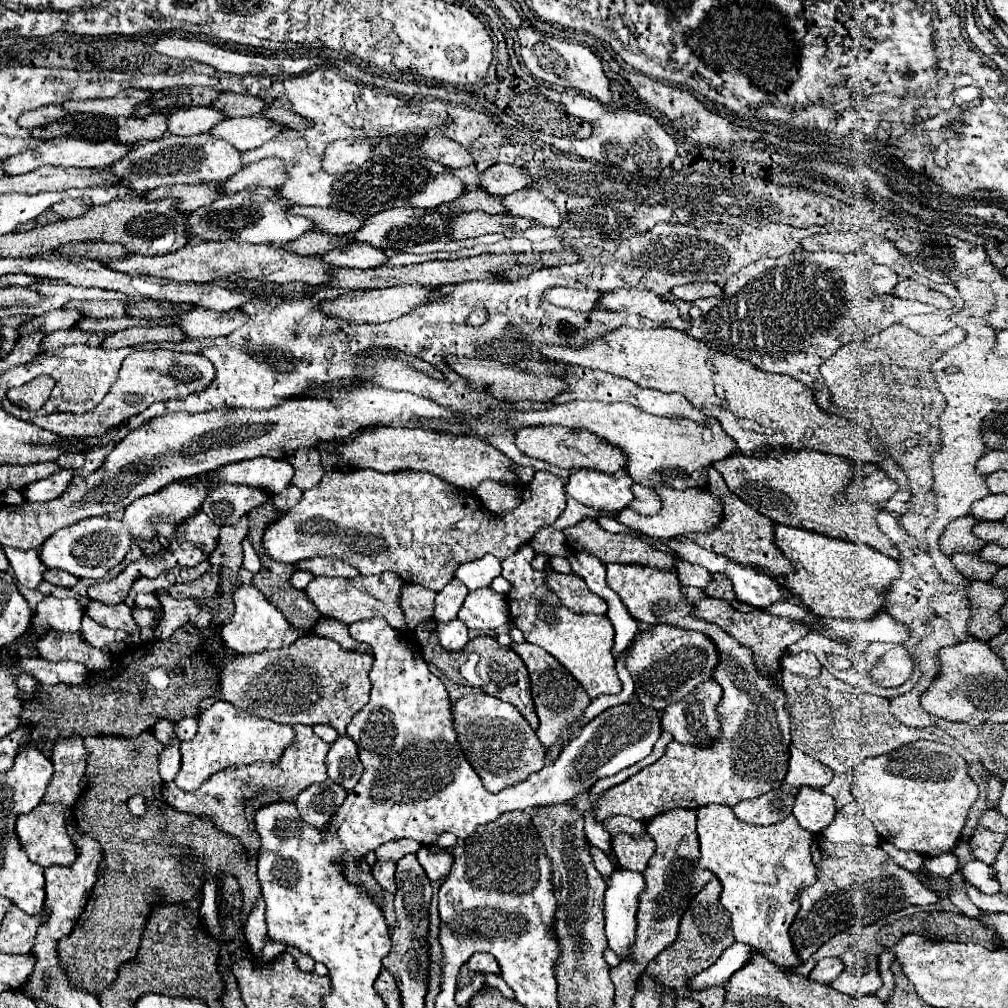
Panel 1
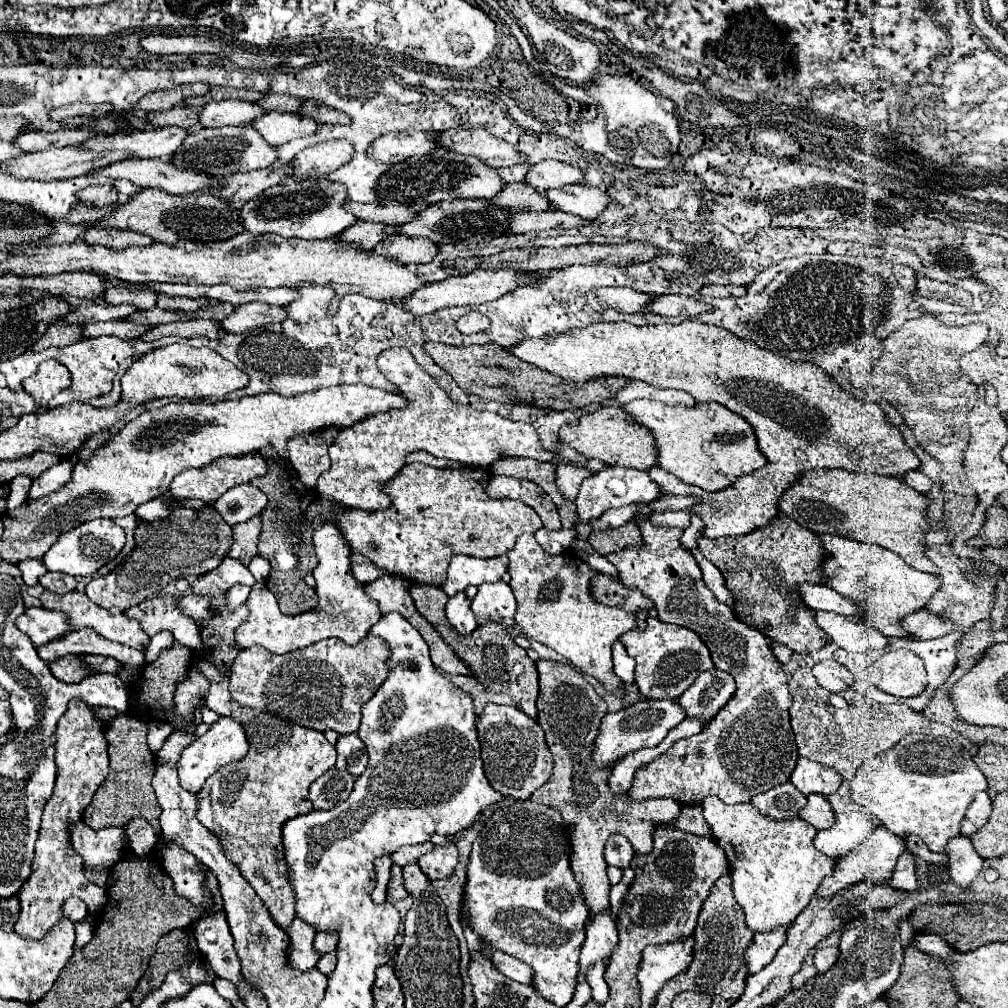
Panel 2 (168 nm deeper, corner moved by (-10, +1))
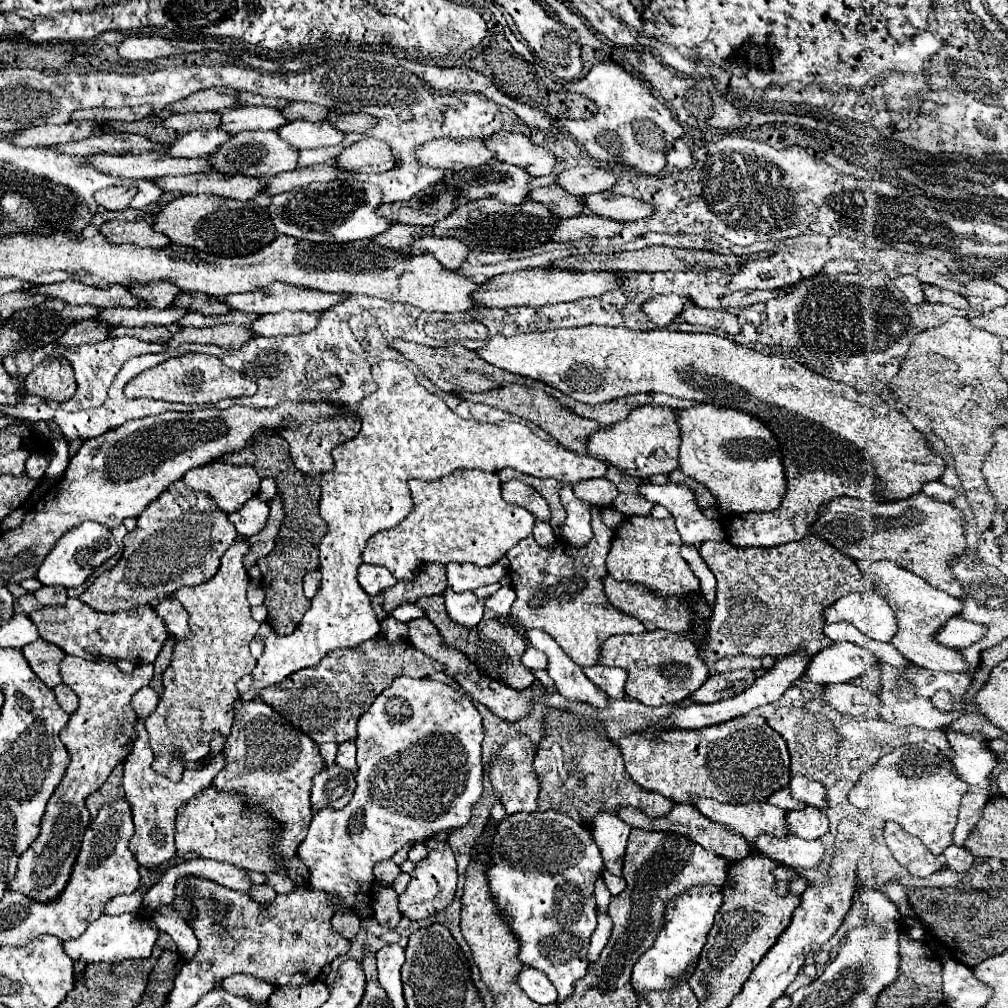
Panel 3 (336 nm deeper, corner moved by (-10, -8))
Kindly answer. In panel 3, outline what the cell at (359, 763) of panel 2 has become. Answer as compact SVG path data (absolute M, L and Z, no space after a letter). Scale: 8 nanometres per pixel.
M344 742L338 744L338 756L336 756L336 764L354 772L356 770L356 744L354 742Z

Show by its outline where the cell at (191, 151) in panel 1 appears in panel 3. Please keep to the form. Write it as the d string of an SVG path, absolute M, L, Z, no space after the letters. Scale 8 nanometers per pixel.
M256 130L256 132L238 132L224 146L220 146L210 158L212 168L224 174L244 174L256 178L272 178L280 172L294 170L298 166L300 150L292 148L292 144L280 140L276 130Z

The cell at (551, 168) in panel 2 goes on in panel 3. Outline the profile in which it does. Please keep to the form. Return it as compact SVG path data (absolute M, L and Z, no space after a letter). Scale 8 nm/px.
M576 166L568 168L560 174L558 182L566 192L576 196L588 196L604 190L612 190L612 186L618 182L616 174L598 168L598 166Z

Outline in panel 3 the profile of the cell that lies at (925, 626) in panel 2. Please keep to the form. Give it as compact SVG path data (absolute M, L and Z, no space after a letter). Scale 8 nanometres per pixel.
M960 616L952 618L946 622L946 626L936 634L936 640L944 646L950 646L950 648L968 648L972 646L974 642L982 640L986 636L986 630L984 624L976 624L976 622L968 622Z

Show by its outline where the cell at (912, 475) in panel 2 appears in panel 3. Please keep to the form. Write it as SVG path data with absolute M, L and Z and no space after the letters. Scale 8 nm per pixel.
M928 482L928 484L924 484L924 494L934 496L936 500L942 500L942 502L952 502L958 496L958 492L954 488L950 488L950 486L942 484L942 482Z

